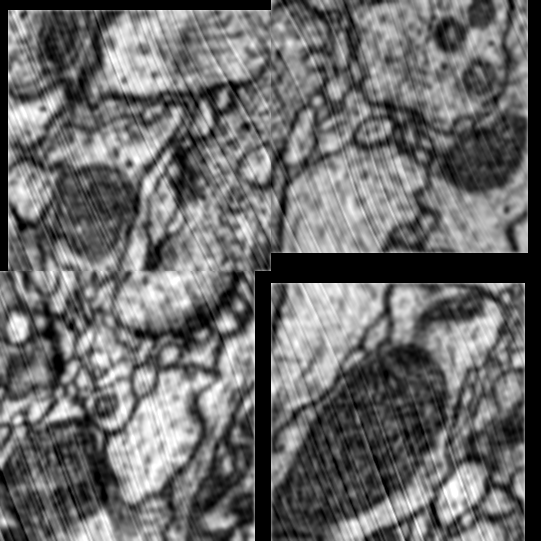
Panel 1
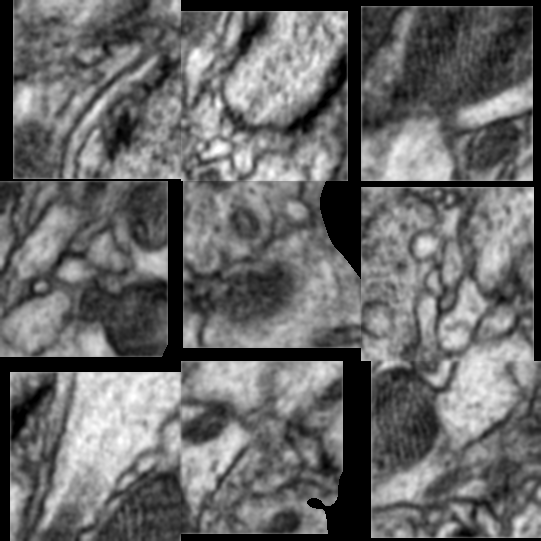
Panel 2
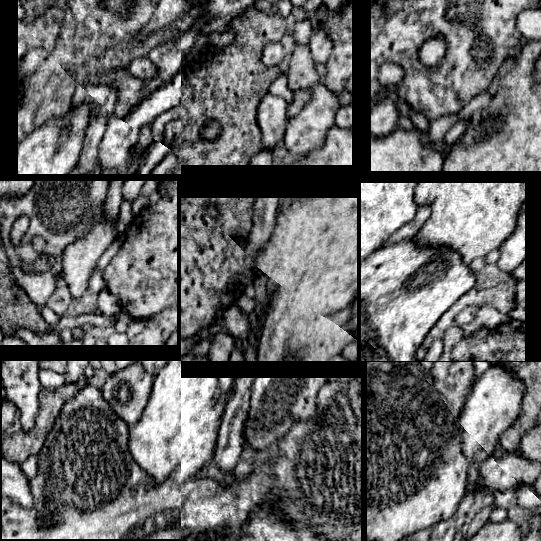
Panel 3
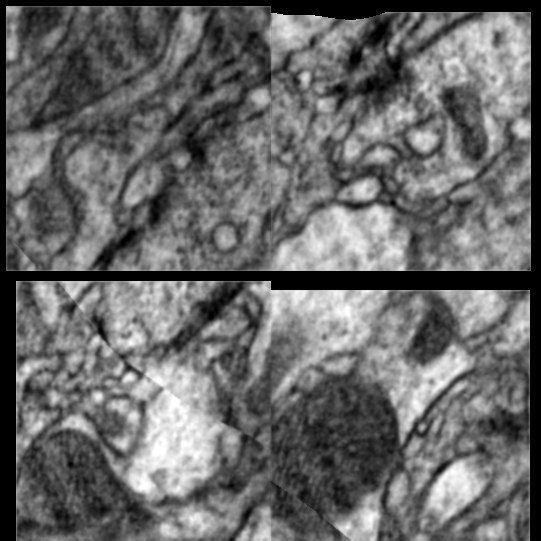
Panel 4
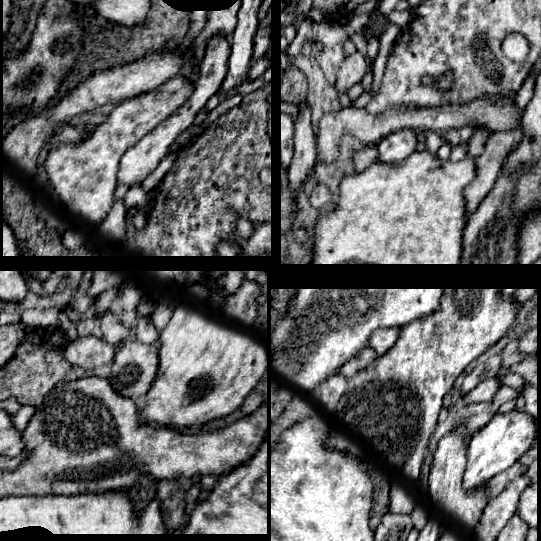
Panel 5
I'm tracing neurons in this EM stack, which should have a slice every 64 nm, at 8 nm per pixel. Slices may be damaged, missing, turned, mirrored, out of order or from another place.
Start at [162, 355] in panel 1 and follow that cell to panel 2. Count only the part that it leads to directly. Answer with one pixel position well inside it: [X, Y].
[281, 142]

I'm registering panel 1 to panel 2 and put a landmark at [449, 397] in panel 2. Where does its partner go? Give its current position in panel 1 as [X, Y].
[129, 439]

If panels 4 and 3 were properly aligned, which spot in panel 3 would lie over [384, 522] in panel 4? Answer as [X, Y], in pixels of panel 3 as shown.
[466, 471]

